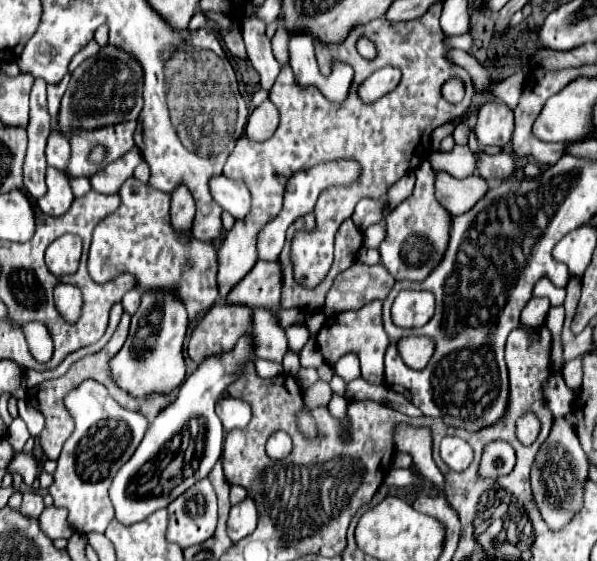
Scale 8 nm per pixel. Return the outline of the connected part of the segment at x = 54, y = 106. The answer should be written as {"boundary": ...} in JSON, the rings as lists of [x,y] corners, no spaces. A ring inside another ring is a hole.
{"boundary":[[[66,75],[66,77],[64,77],[60,83],[48,84],[48,113],[50,113],[50,117],[52,117],[52,123],[58,123],[58,113],[60,113],[60,99],[62,99],[62,95],[64,95],[64,91],[66,91],[68,77],[70,77],[70,75]]]}

